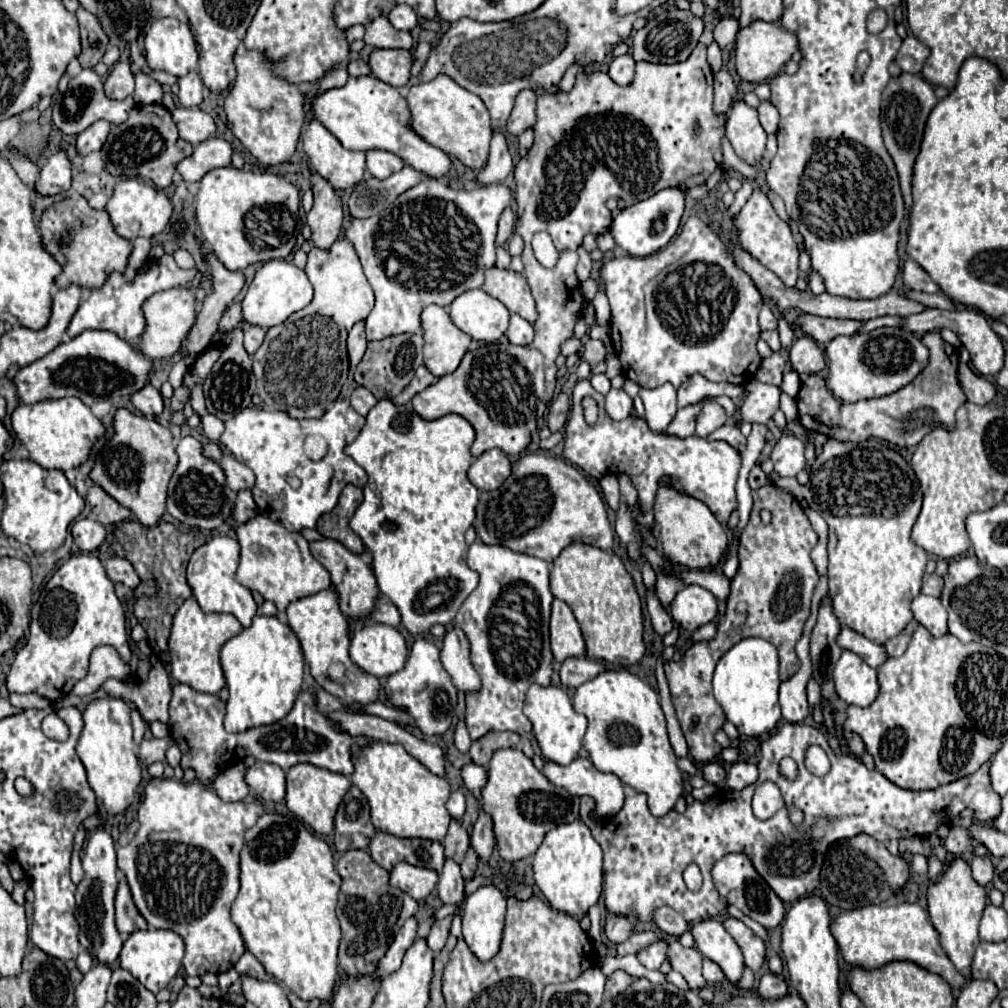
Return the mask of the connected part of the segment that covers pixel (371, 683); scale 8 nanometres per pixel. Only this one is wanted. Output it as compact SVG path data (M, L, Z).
M324 589L316 595L308 595L290 603L286 615L288 615L288 625L300 639L304 659L310 665L310 673L322 689L326 689L328 693L332 693L334 697L342 699L348 705L352 703L368 705L378 701L380 681L374 675L358 669L358 665L354 665L354 661L348 655L350 629L346 617L338 607L338 593L334 589Z

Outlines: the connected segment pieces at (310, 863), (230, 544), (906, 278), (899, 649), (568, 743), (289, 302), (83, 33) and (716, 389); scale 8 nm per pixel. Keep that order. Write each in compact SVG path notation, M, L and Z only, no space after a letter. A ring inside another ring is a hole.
M266 813L246 831L242 849L240 893L232 905L232 921L238 927L246 949L260 959L266 973L282 981L302 1001L330 1001L338 977L338 943L340 925L336 919L336 901L340 891L340 875L334 869L334 857L326 841L312 835L306 825L294 817Z
M214 537L210 543L204 543L188 563L188 585L204 613L230 613L234 615L242 627L248 627L256 615L256 601L252 599L252 591L234 581L234 573L238 567L238 541L232 537Z
M908 259L904 263L902 281L904 281L904 287L908 287L908 289L916 289L916 291L924 291L924 293L938 293L940 291L940 287L930 279L930 275L912 259Z
M910 621L910 623L906 625L906 629L904 629L900 635L896 635L896 637L892 637L890 641L886 641L886 643L884 643L886 653L888 653L890 657L900 657L900 655L906 651L908 641L910 641L910 637L912 637L912 633L914 633L916 625L918 625L916 621Z
M532 685L526 693L524 715L532 723L532 733L540 745L544 759L554 761L558 765L568 765L576 759L576 755L582 747L582 737L586 733L586 717L574 711L572 701L562 687Z
M272 259L264 263L252 283L248 285L248 291L242 301L242 317L246 323L256 323L262 329L280 325L286 321L292 313L304 309L312 301L312 283L306 277L304 269L298 269L294 263L286 259Z
M84 7L76 11L76 17L80 23L80 41L82 41L82 51L78 55L78 61L82 67L94 67L106 53L108 35L104 33L96 15L92 15Z
M694 373L680 389L678 389L678 407L688 407L696 403L704 403L710 397L728 395L732 399L742 395L742 387L730 383L712 383L706 377Z

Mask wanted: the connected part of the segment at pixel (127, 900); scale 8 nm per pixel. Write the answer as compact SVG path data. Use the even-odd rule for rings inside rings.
M120 875L114 905L116 905L116 927L122 937L128 937L130 933L138 929L148 929L146 919L140 915L140 911L134 905L134 899L132 899L132 893L124 875Z

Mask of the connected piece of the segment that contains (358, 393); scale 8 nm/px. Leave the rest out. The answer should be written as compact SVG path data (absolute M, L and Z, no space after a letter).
M356 387L350 395L350 403L360 415L368 415L368 411L378 403L378 399L366 387Z

